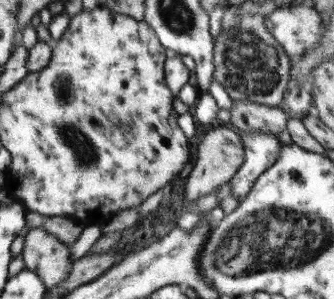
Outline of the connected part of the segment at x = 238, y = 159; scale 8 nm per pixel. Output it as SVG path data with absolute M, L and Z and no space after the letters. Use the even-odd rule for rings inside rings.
M213 124L197 145L197 156L185 183L183 200L195 201L201 195L215 191L231 179L237 168L241 166L241 162L243 162L243 147L237 131L227 125Z

